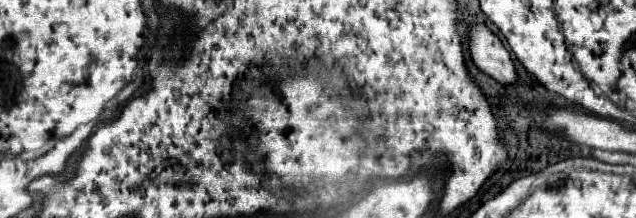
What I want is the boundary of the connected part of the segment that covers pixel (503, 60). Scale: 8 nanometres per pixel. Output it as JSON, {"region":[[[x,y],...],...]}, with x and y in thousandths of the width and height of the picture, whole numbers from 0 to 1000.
{"region":[[[744,115],[741,124],[741,261],[744,289],[785,372],[788,390],[810,390],[813,381],[813,326],[803,280],[800,234],[788,206],[785,170],[778,170],[763,115]]]}

